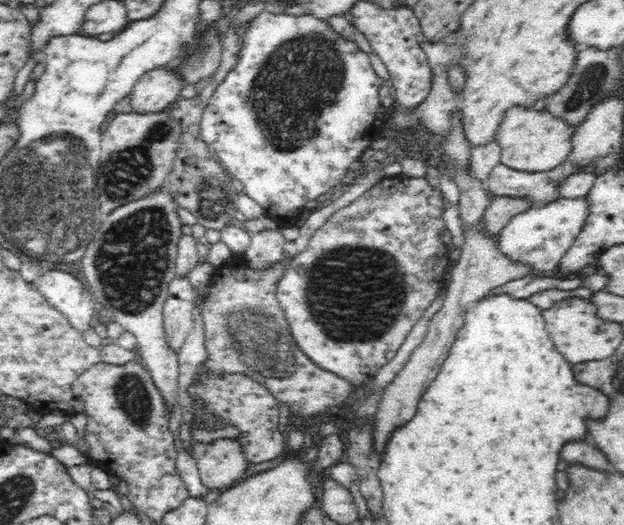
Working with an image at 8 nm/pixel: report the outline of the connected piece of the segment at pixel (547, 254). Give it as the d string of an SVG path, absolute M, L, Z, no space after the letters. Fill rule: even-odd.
M586 196L569 200L559 197L549 204L531 206L516 214L498 232L499 251L515 262L528 264L536 272L554 272L565 251L577 240L582 226L587 222L589 207Z

